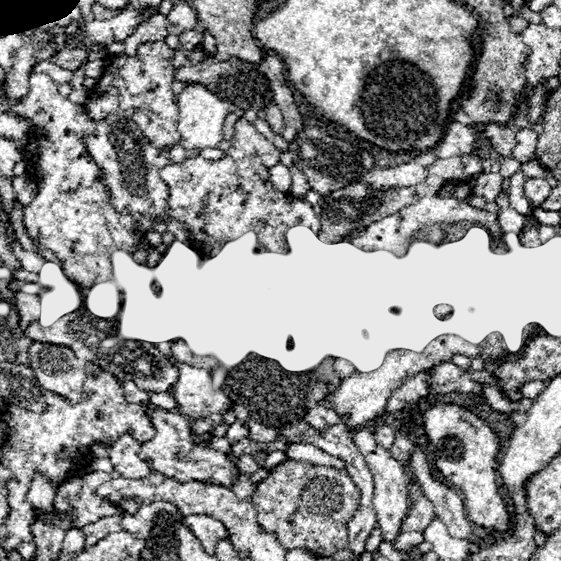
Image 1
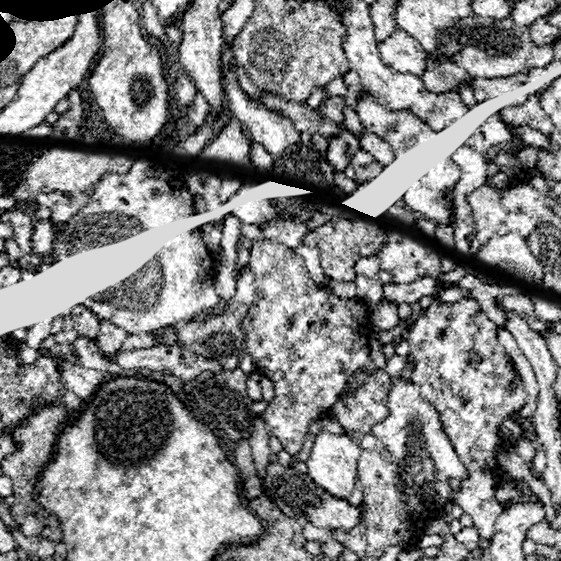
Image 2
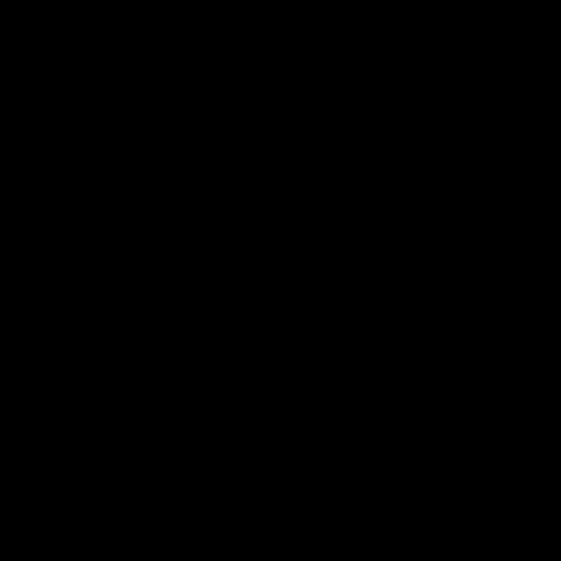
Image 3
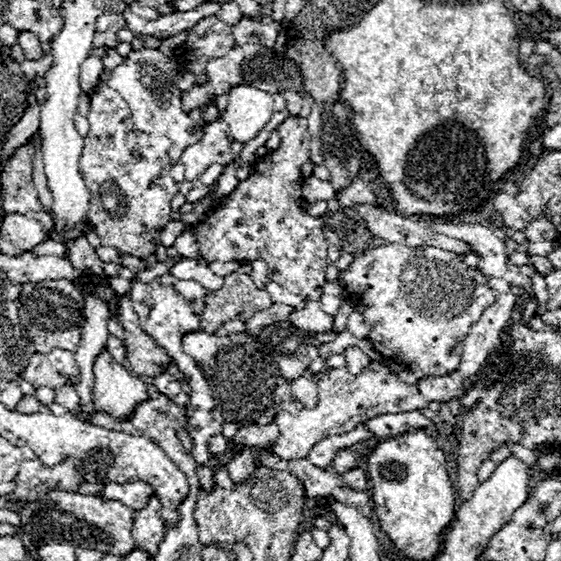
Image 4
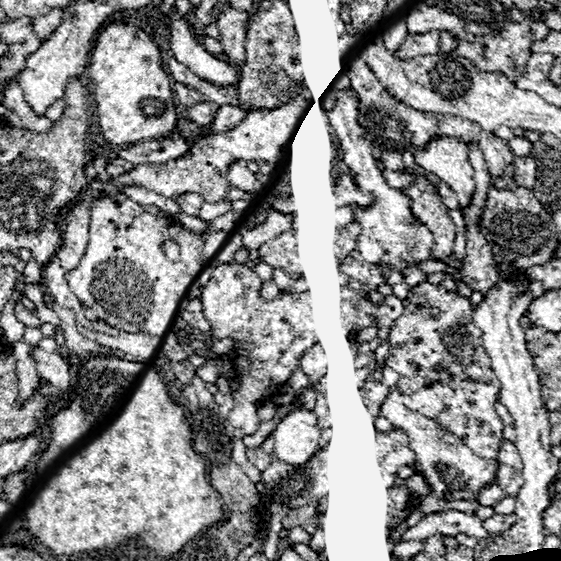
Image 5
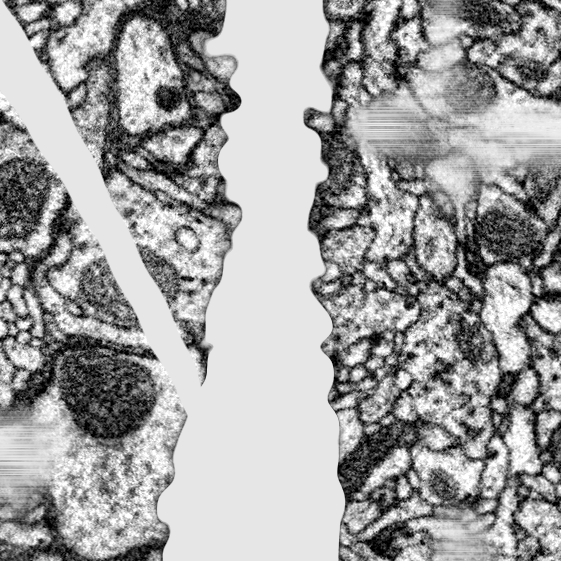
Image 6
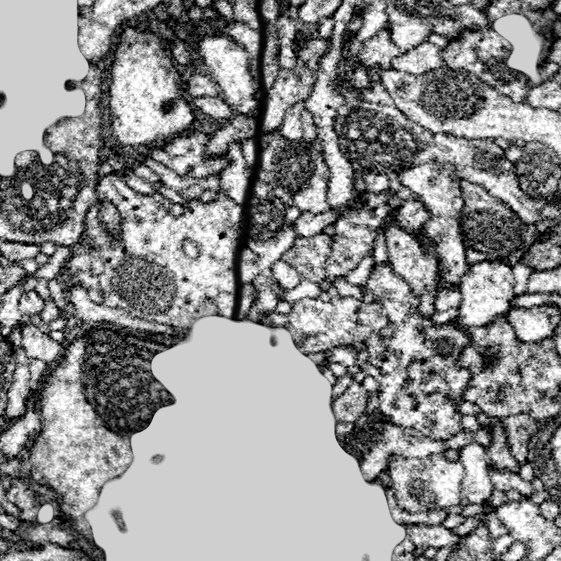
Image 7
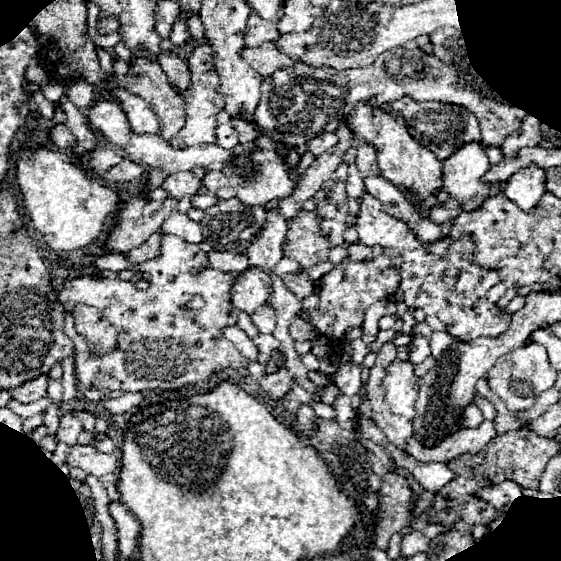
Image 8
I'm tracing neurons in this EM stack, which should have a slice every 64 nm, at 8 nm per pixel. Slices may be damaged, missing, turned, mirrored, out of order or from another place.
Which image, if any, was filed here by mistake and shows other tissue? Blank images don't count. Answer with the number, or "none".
none

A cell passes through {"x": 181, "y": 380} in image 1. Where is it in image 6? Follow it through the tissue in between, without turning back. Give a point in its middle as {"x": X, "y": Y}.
{"x": 435, "y": 242}

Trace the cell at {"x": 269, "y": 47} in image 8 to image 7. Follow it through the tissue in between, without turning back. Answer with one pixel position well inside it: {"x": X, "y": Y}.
{"x": 362, "y": 78}

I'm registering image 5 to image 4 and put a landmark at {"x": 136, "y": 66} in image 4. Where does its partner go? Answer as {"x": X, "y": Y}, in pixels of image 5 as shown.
{"x": 464, "y": 481}

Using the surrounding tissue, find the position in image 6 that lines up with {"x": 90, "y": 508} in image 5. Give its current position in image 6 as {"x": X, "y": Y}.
{"x": 114, "y": 522}

